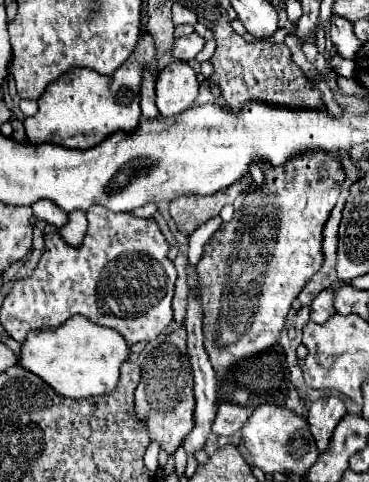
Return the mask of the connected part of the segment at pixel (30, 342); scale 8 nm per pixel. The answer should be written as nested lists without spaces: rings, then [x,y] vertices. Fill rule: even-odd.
[[[73,315],[73,319],[59,327],[31,331],[21,345],[19,365],[45,379],[45,383],[49,383],[59,395],[85,399],[113,391],[119,383],[119,369],[129,355],[129,343],[115,329],[99,327],[81,315]]]

